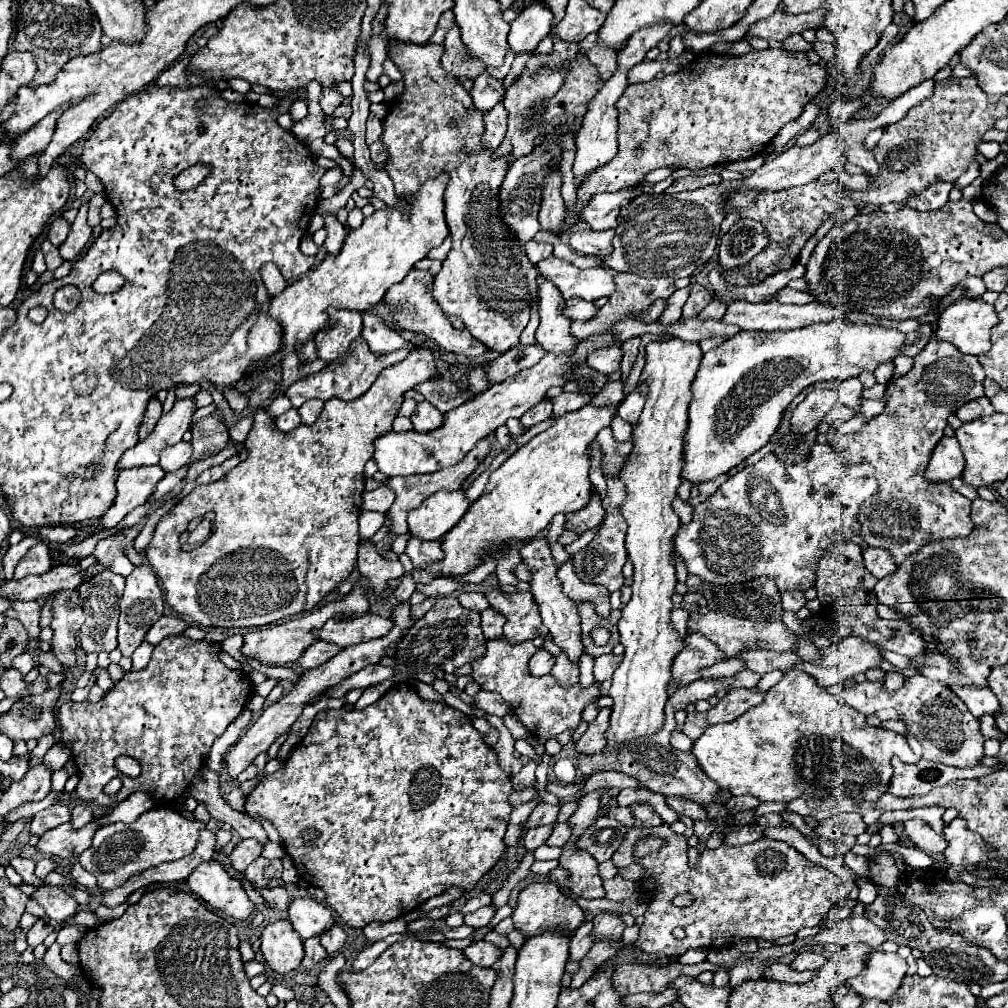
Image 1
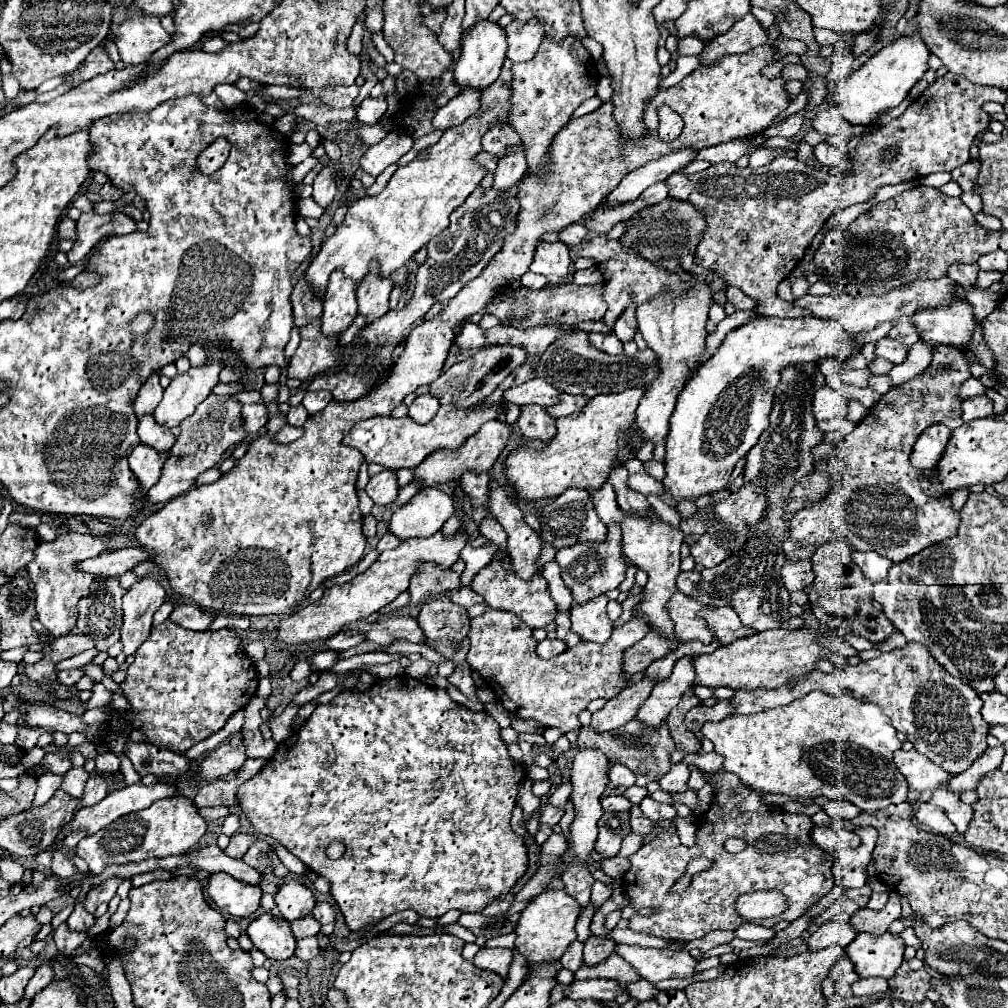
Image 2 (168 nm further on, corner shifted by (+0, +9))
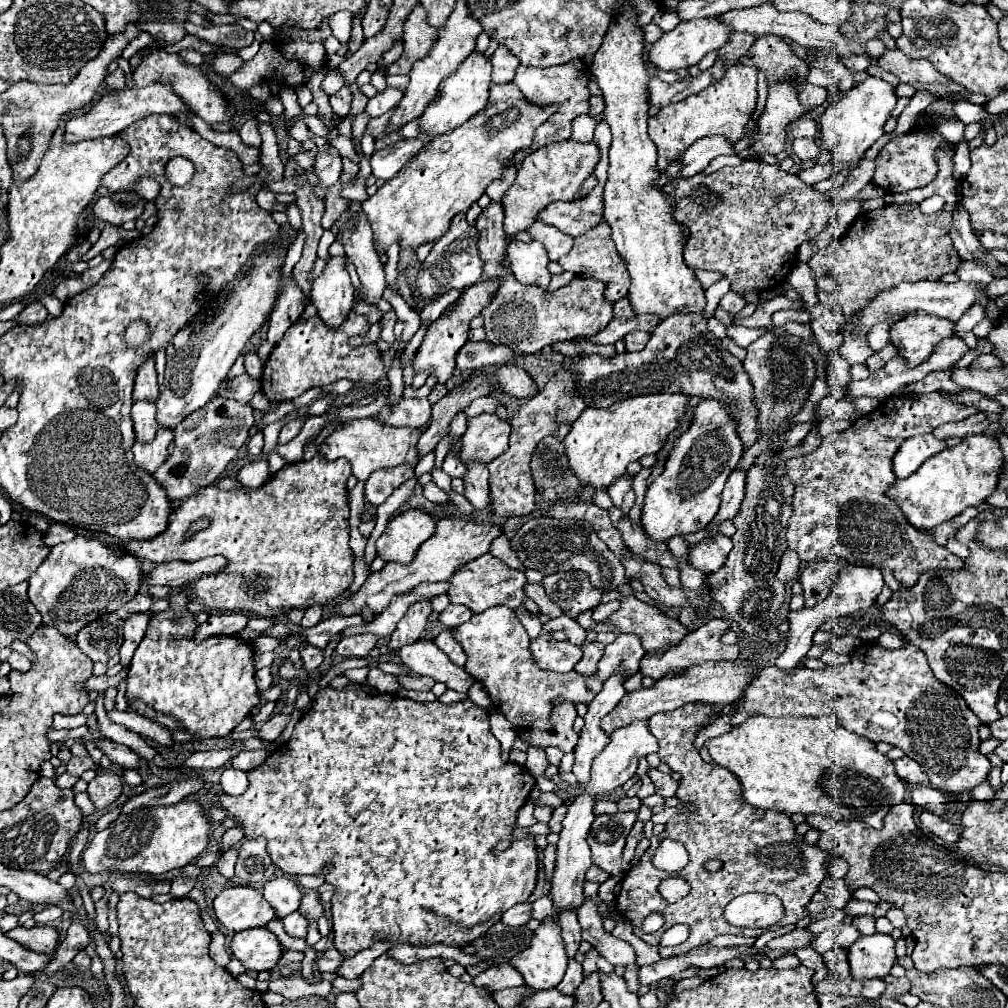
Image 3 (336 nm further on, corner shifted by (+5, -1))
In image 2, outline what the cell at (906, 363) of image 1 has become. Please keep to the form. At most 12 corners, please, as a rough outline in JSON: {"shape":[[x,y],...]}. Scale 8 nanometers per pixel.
{"shape":[[875,357],[867,365],[871,373],[883,375],[893,369],[889,361]]}

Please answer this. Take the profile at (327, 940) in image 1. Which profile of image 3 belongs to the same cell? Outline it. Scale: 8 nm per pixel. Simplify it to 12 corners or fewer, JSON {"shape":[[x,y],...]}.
{"shape":[[308,891],[298,909],[308,921],[324,915],[318,891]]}

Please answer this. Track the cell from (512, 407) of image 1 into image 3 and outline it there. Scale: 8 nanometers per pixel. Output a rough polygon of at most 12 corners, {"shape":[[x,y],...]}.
{"shape":[[356,419],[318,449],[328,461],[372,471],[416,467],[418,429]]}

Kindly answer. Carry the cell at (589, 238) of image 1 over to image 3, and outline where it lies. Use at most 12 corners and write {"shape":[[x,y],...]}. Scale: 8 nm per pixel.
{"shape":[[532,223],[528,233],[558,261],[572,249],[572,237],[546,223]]}

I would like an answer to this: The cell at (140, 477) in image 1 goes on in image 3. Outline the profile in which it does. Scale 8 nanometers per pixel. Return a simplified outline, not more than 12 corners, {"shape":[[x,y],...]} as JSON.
{"shape":[[170,429],[152,443],[134,443],[134,463],[154,473],[168,457]]}

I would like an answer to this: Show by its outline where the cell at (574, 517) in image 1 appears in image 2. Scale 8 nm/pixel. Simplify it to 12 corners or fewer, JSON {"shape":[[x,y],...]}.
{"shape":[[569,488],[539,513],[555,549],[601,543],[607,527],[592,497]]}

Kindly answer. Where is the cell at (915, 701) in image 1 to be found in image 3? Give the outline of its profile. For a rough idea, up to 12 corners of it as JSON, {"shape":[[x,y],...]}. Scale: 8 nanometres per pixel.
{"shape":[[906,645],[850,665],[766,667],[730,715],[822,717],[962,793],[980,719]]}

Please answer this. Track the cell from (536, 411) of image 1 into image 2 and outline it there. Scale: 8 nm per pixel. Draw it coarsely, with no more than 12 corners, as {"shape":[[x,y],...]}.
{"shape":[[541,405],[521,407],[517,429],[527,441],[551,441],[555,419]]}

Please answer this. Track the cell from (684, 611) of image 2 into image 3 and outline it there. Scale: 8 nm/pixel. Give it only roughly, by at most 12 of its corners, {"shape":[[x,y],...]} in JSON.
{"shape":[[620,599],[610,615],[622,633],[636,633],[644,651],[660,651],[688,635],[654,605]]}

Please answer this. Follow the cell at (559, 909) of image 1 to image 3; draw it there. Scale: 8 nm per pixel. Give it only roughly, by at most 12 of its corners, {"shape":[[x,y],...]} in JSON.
{"shape":[[546,917],[530,947],[510,959],[526,985],[558,985],[566,951],[558,917]]}

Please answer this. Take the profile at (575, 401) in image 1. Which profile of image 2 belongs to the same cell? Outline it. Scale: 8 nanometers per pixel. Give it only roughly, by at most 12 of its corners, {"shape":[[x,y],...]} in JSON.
{"shape":[[531,379],[503,393],[513,405],[551,405],[555,389]]}

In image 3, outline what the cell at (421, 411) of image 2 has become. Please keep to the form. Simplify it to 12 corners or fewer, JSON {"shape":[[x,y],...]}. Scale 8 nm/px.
{"shape":[[400,399],[378,419],[394,427],[424,427],[428,399]]}

